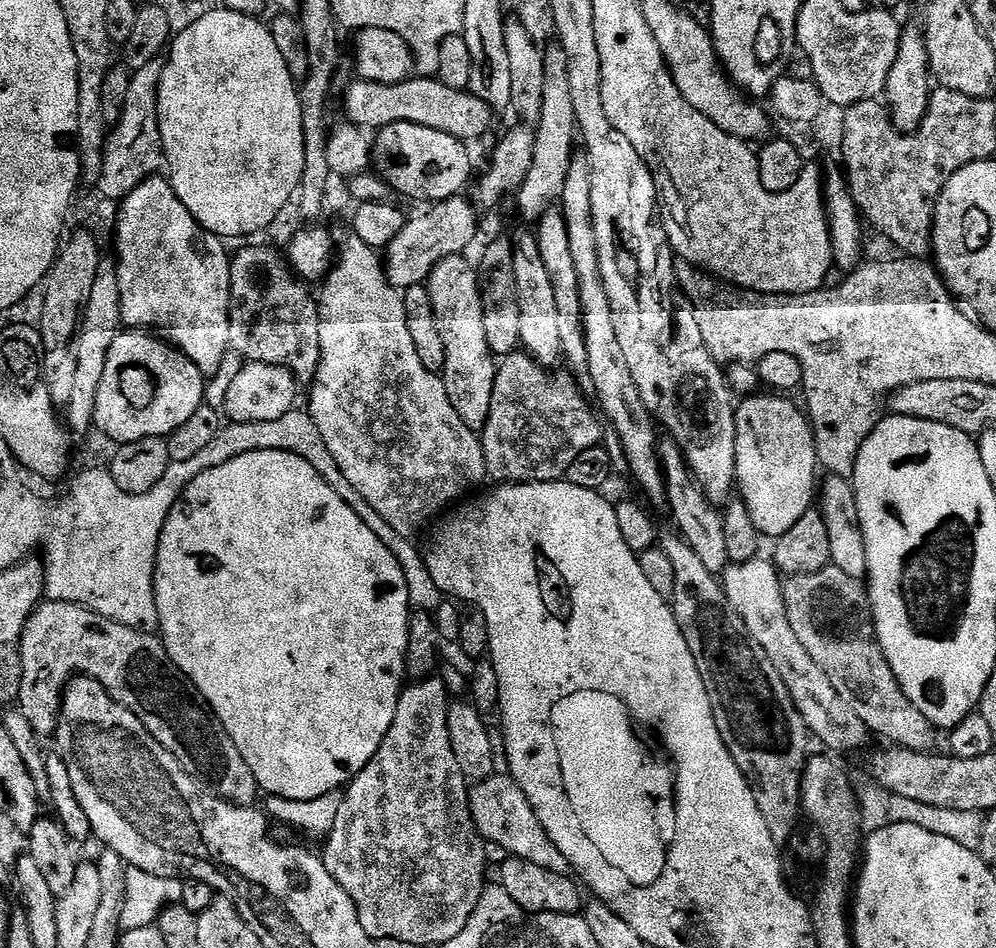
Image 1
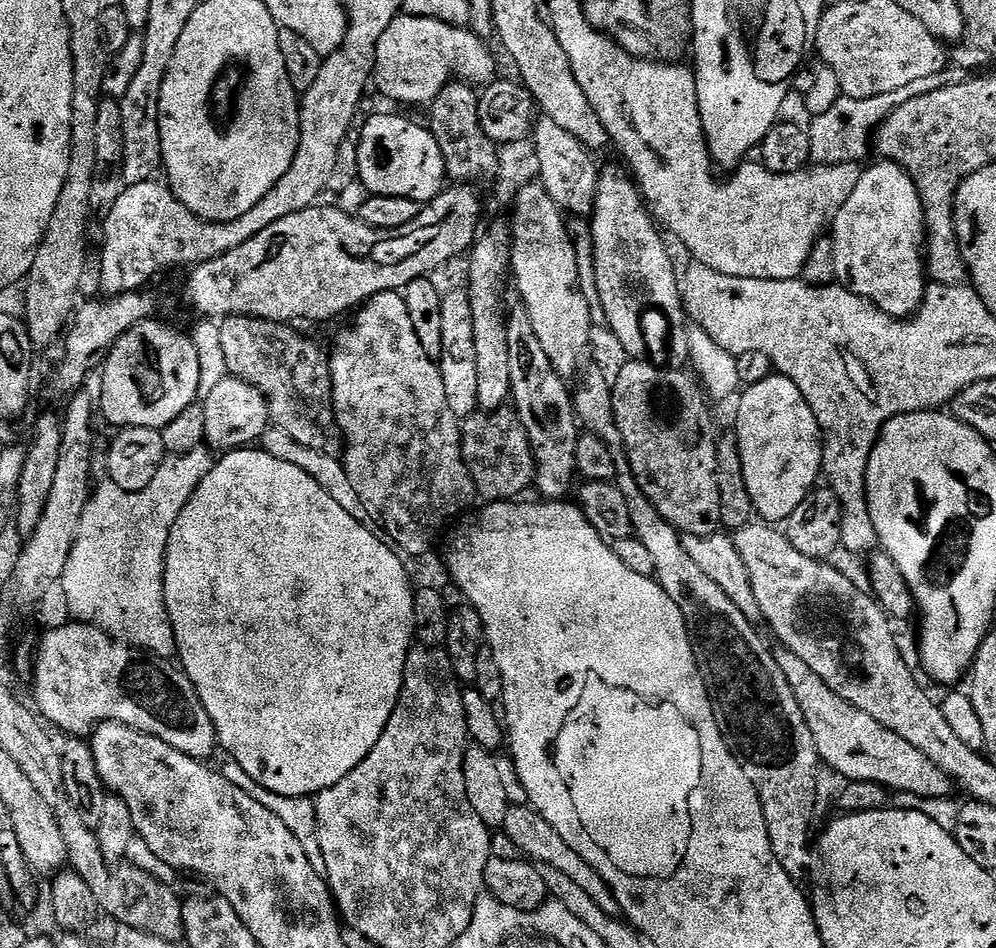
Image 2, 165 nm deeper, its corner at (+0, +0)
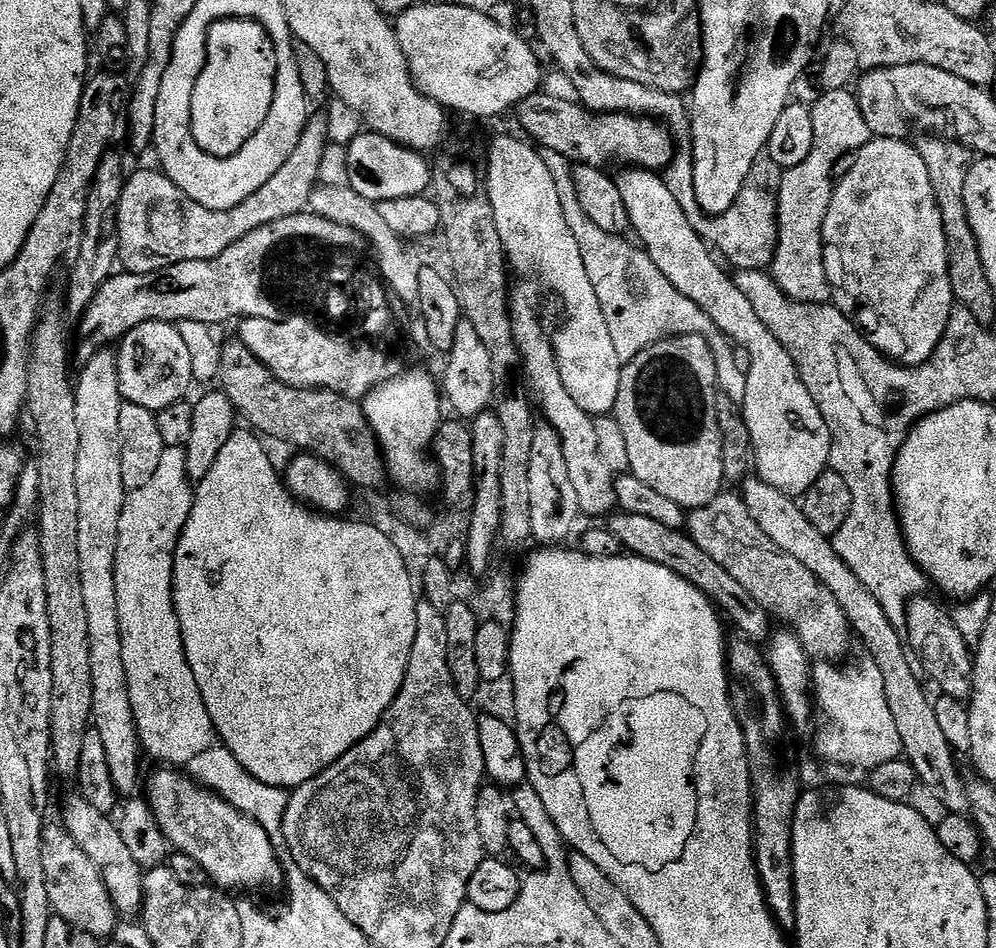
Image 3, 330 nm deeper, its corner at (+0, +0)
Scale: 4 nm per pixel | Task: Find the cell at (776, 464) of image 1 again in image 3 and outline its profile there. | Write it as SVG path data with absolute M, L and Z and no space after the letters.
M631 166L615 173L614 179L618 186L618 194L622 194L622 202L626 202L626 214L631 231L636 231L635 239L638 241L639 247L647 252L648 256L654 262L654 266L658 266L658 270L662 270L662 274L666 274L666 282L670 282L670 286L674 286L674 290L678 290L678 294L686 294L686 298L690 298L690 302L694 302L702 310L706 310L706 314L714 322L714 326L718 326L721 332L729 338L734 338L735 343L746 350L746 354L750 354L750 370L747 372L746 378L746 398L742 405L742 411L746 426L749 427L750 438L752 439L751 459L754 461L754 472L759 479L765 480L770 486L774 486L774 490L780 490L782 494L793 498L803 497L806 490L810 490L810 486L814 486L814 482L818 482L818 478L822 473L829 471L830 461L832 458L832 435L826 426L826 418L822 418L822 410L818 410L818 406L814 402L814 398L810 398L810 390L806 390L806 382L802 382L802 378L798 374L798 370L794 366L794 358L790 358L788 348L782 346L782 342L778 342L778 338L774 338L774 334L770 334L767 326L763 325L762 318L758 318L758 314L754 314L754 306L750 306L750 298L746 298L746 294L742 294L742 290L738 290L735 279L731 275L727 276L725 269L718 262L714 262L706 251L705 241L700 237L700 232L694 230L694 226L690 222L690 218L686 218L686 210L682 210L682 206L678 206L678 198L674 198L674 194L670 194L670 186L666 186L663 175L660 172L647 172L645 168L634 168Z

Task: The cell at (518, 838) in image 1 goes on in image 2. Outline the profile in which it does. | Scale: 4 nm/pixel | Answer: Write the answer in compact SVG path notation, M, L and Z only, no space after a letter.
M531 806L509 807L502 831L510 834L514 846L518 846L518 850L529 861L537 862L542 866L554 866L554 870L562 870L562 874L568 875L581 890L586 890L586 894L590 894L590 898L594 898L594 902L598 902L598 906L602 906L602 910L606 910L606 914L621 915L618 898L614 898L614 894L608 883L602 878L602 874L598 874L598 870L594 870L594 866L590 866L590 862L586 862L586 858L582 858L582 854L570 850L570 846L566 846L562 834L558 834L558 830L554 830L554 826L550 826L550 822L546 822L546 818L542 818L542 814L535 808Z

